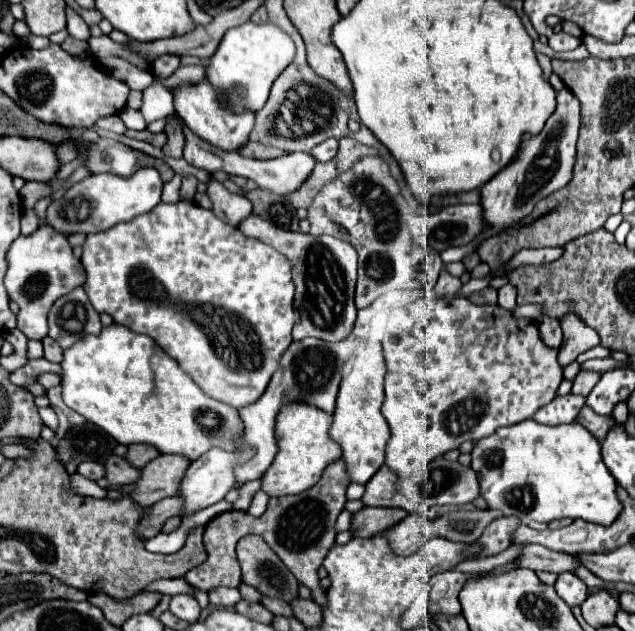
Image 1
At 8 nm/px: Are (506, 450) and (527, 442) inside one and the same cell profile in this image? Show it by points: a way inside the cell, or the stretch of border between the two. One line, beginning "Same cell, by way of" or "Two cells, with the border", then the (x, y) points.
Same cell, by way of (527, 444)

